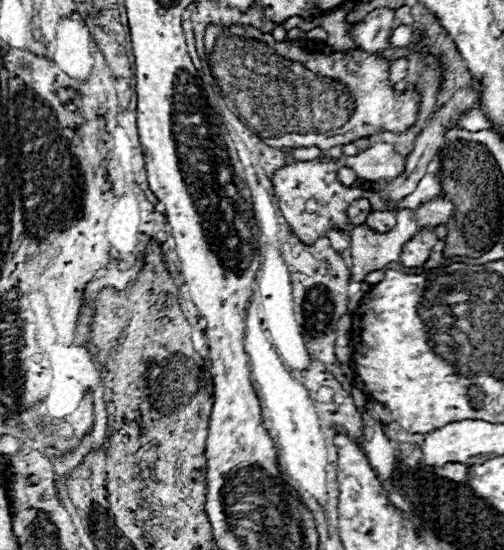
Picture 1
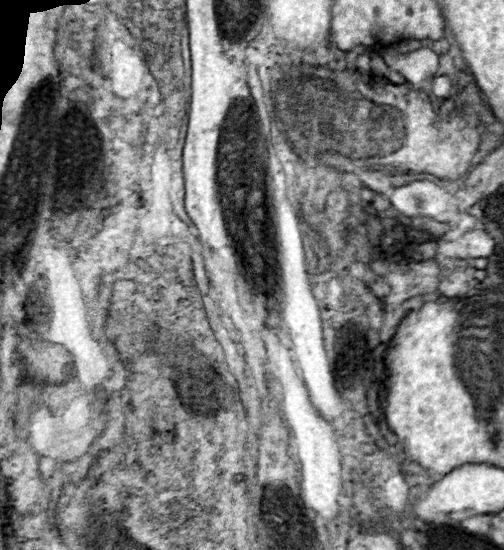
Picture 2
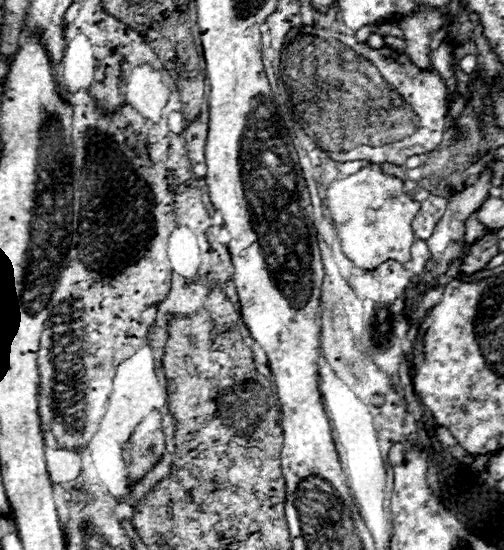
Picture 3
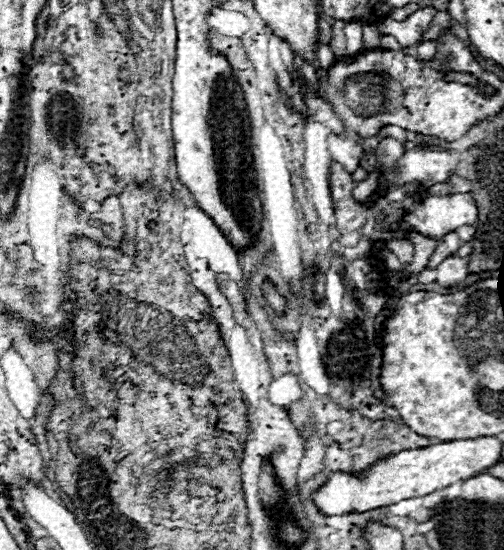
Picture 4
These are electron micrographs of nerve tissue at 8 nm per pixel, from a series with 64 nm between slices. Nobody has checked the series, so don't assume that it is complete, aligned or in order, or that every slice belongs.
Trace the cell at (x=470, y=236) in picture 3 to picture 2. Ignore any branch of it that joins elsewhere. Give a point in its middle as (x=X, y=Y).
(x=411, y=279)

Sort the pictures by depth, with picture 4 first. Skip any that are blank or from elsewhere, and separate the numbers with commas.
4, 2, 1, 3

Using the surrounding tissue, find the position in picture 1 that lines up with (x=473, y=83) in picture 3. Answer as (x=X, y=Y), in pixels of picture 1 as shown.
(x=409, y=54)

